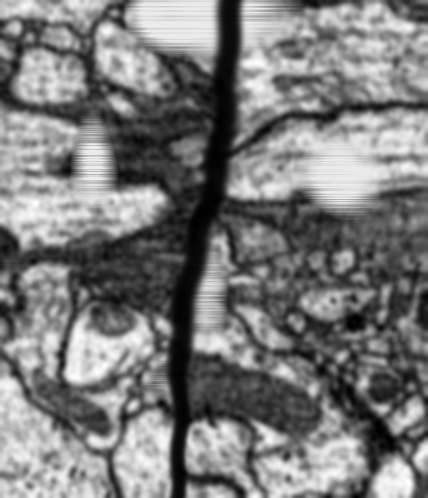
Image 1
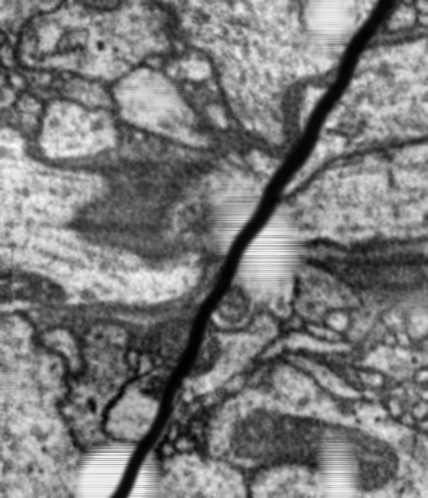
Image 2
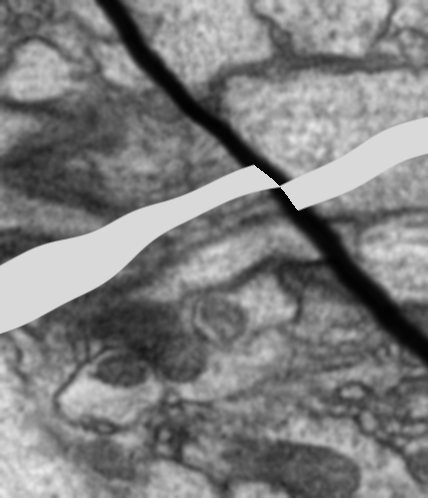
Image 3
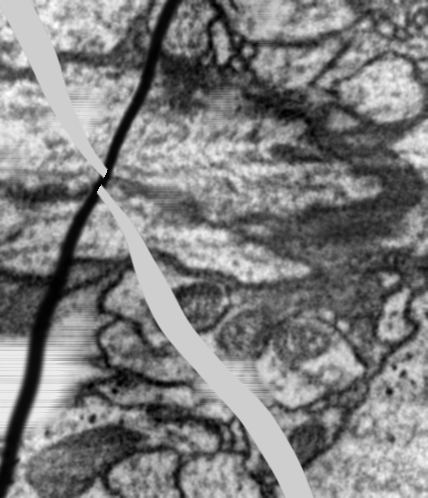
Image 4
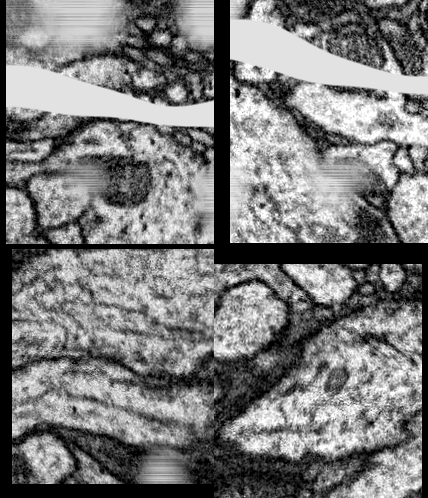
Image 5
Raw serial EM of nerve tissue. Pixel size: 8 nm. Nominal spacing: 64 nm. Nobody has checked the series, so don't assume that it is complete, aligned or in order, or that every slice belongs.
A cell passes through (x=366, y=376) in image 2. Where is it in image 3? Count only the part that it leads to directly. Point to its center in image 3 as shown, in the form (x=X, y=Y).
(x=352, y=393)

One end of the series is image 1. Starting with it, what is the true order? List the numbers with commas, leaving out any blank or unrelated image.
1, 2, 3, 4, 5

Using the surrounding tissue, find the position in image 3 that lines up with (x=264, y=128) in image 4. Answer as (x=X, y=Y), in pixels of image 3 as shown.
(x=136, y=122)

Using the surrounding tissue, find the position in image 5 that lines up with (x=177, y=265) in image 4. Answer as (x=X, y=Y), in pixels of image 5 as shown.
(x=30, y=434)

